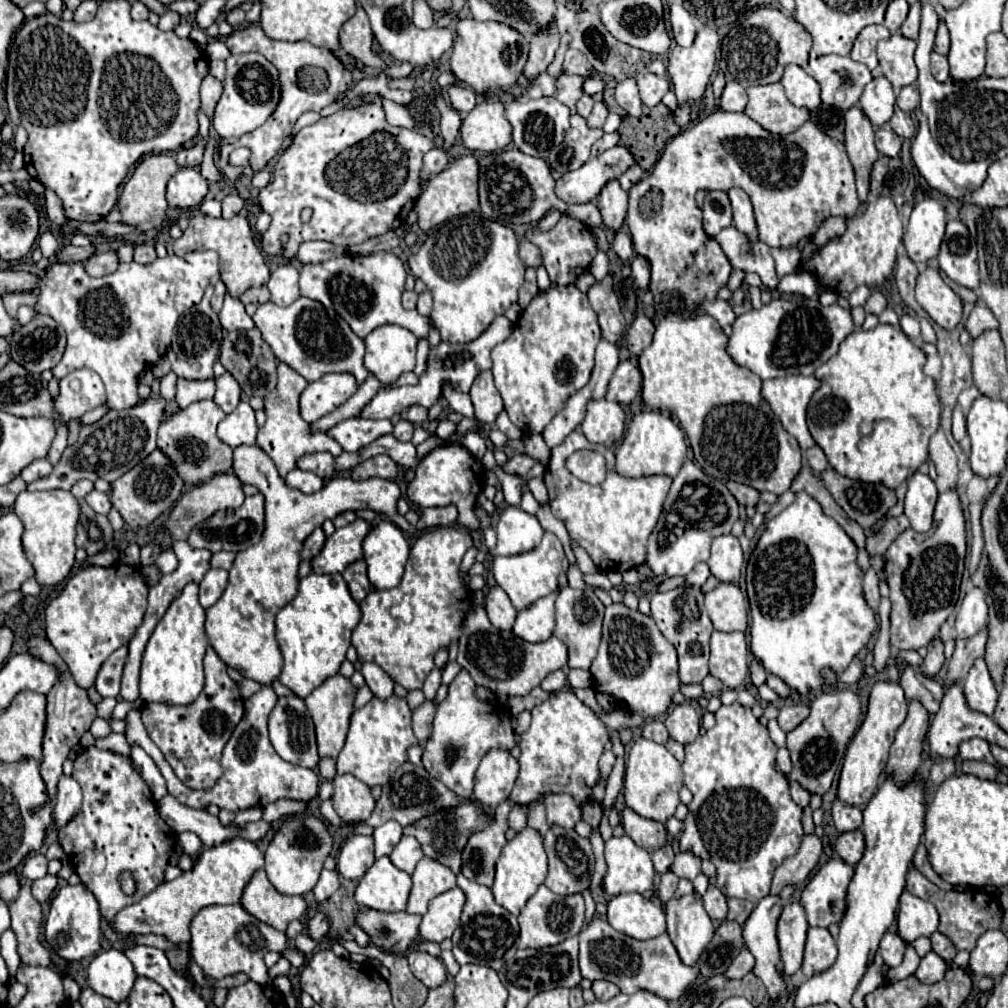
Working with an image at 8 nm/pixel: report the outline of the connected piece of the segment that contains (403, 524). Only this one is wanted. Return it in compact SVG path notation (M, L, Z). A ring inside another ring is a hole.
M241 445L233 451L233 471L243 483L255 485L263 493L265 531L257 545L237 553L233 567L229 569L229 583L223 595L213 607L207 609L205 633L209 645L229 667L241 671L247 679L253 679L261 685L271 685L271 681L277 679L283 669L283 655L275 639L275 615L297 593L301 543L315 531L315 527L321 527L325 519L335 519L347 509L373 509L391 517L409 537L415 535L417 529L397 513L401 489L395 481L379 477L365 481L333 477L321 491L307 495L299 489L291 489L285 479L279 477L271 457L267 457L267 453L263 453L263 449L257 445Z

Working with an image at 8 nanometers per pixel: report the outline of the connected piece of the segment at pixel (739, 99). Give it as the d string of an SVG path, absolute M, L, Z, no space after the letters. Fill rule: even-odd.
M735 81L727 83L725 91L721 95L721 103L719 105L721 105L723 111L743 111L745 105L747 105L745 89L739 83L735 83Z

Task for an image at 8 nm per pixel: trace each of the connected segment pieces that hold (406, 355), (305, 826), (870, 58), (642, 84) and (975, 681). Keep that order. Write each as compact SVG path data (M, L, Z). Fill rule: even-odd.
M381 325L379 329L371 331L365 337L365 367L381 381L381 383L393 383L401 373L413 371L415 367L415 345L417 337L399 325Z
M309 815L287 817L287 821L275 833L275 837L271 839L271 843L265 851L265 871L267 871L269 881L273 883L273 887L279 893L305 895L307 891L311 891L315 887L315 883L319 879L319 873L323 869L323 861L331 853L331 847L333 847L331 835L327 831L327 825L321 819L309 817ZM301 833L305 833L303 843L307 843L307 847L303 847L299 843Z
M869 25L869 27L865 27L859 33L859 37L857 37L855 45L853 45L851 59L859 61L859 63L865 63L869 69L875 69L877 67L875 47L877 47L879 41L885 41L887 37L891 37L891 33L883 25Z
M641 71L641 73L635 73L633 79L637 81L637 87L639 87L639 95L641 95L641 101L649 107L657 105L661 101L661 97L669 91L669 81L663 79L663 77L657 77L649 71Z
M981 657L969 669L967 679L963 681L963 691L965 691L967 703L969 703L971 709L981 711L985 715L995 713L999 693L997 693L997 687L993 685L993 681L991 681L987 665Z

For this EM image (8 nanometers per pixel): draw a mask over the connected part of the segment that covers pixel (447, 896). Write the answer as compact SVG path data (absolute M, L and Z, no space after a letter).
M459 887L431 899L429 911L423 915L419 935L425 941L435 941L435 943L441 943L443 939L451 937L459 925L463 905L465 905L465 895Z

